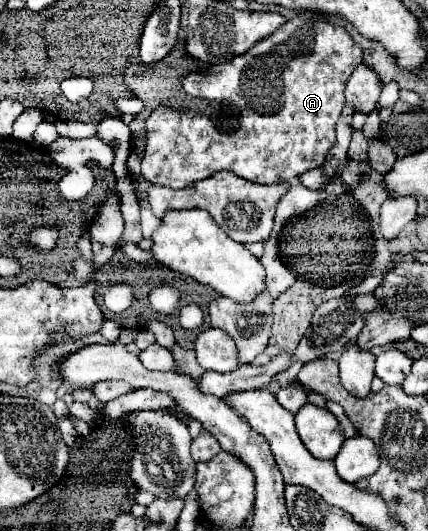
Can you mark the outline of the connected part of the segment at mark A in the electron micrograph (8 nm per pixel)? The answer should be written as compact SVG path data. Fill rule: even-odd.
M296 16L282 24L276 32L256 42L248 52L216 66L208 66L202 72L192 72L184 78L184 92L214 104L214 114L210 112L194 112L194 110L172 110L166 106L158 106L150 118L146 120L146 146L142 158L142 176L152 184L162 184L170 188L186 188L198 180L204 180L220 170L228 170L246 178L248 182L272 184L288 182L290 190L286 198L282 198L276 206L274 228L270 238L264 242L266 250L260 262L266 268L266 288L264 292L248 306L238 306L228 298L216 298L208 304L210 326L226 330L236 346L242 364L250 364L260 352L264 352L270 326L272 326L272 302L278 294L282 294L294 282L294 272L284 264L280 256L280 232L294 216L304 216L314 206L320 206L328 196L338 196L348 190L348 185L339 179L322 191L310 190L300 182L300 174L310 168L318 168L324 164L328 150L336 142L336 122L344 108L344 86L356 66L362 62L362 48L352 42L344 28L330 26L322 20L312 20L310 16Z

